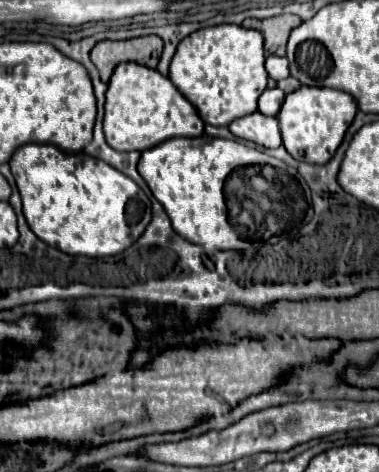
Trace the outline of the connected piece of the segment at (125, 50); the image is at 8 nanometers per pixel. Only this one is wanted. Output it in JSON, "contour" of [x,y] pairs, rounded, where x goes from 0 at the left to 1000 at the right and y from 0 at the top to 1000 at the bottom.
{"contour":[[[391,74],[338,87],[264,87],[237,117],[243,117],[243,133],[264,150],[269,176],[285,176],[306,138],[327,129],[354,129],[380,142],[412,146],[427,117],[427,100],[433,87],[417,74]]]}

